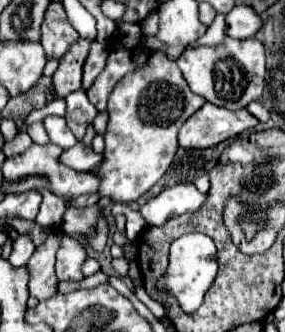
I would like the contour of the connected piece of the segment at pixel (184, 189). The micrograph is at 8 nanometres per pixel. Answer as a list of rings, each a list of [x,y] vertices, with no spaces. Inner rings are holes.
[[[178,183],[164,189],[160,195],[152,197],[140,207],[140,215],[148,225],[162,225],[174,215],[194,213],[202,207],[206,195],[200,193],[192,183]]]

